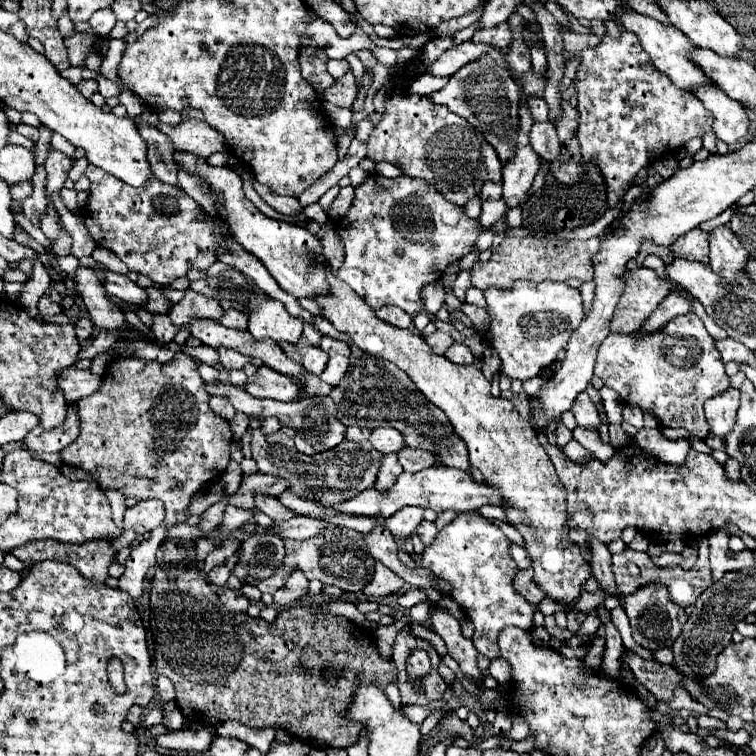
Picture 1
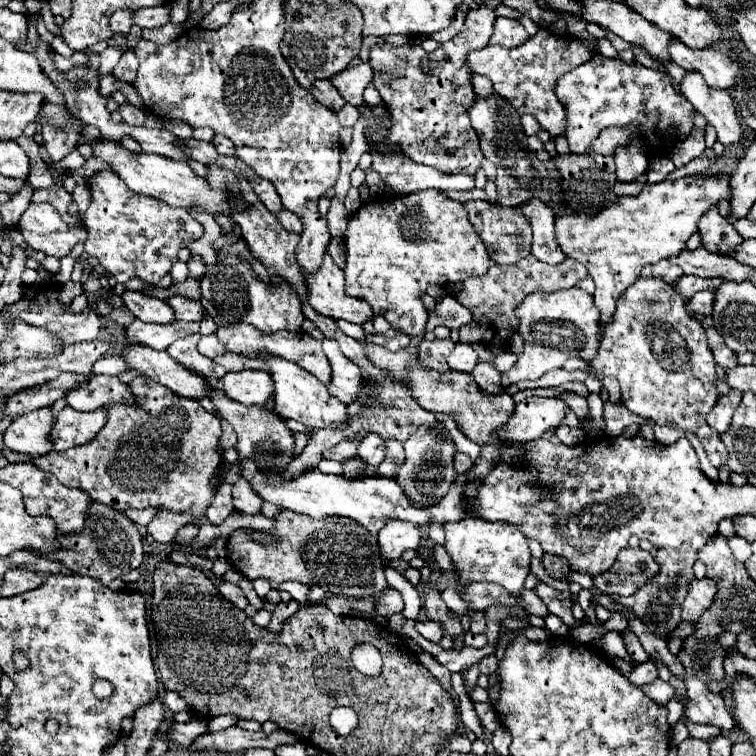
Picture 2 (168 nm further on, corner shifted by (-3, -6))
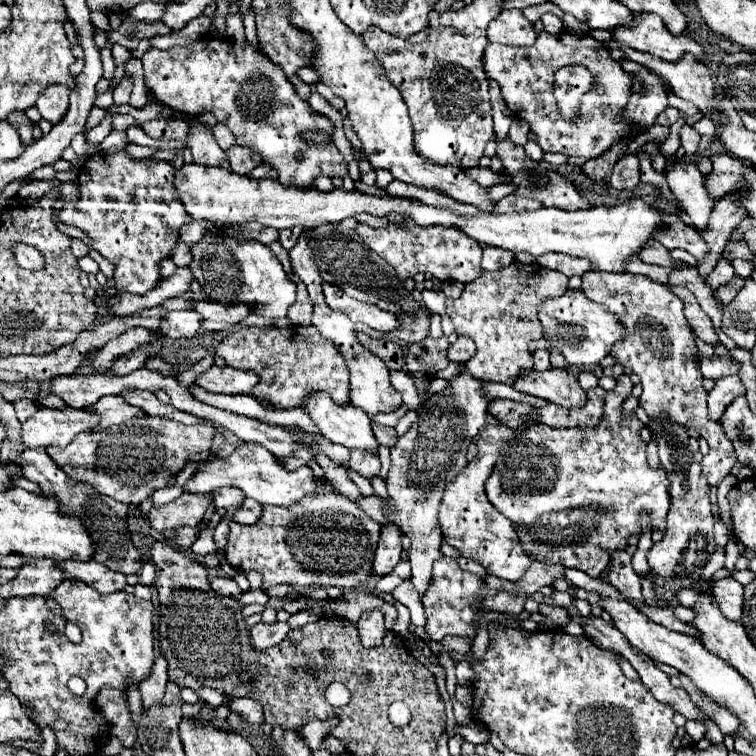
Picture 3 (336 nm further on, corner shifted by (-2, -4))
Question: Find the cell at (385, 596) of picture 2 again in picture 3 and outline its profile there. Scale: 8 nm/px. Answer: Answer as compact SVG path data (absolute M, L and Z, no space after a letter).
M377 609L365 611L361 615L361 619L357 621L357 631L359 631L359 637L361 637L361 645L365 649L381 645L385 631L387 631L387 627L383 623L383 613L377 611Z

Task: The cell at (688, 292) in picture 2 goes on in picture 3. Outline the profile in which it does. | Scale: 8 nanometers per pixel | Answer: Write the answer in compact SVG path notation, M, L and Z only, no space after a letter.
M721 259L721 261L715 265L715 269L713 269L711 277L707 277L707 281L705 281L705 283L707 283L707 285L713 285L713 289L717 289L719 285L729 283L733 277L735 277L735 269L733 269L731 261Z

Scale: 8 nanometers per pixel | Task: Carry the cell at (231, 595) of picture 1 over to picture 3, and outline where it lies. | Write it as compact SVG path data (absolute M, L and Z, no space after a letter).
M213 577L209 581L211 589L219 595L225 595L225 597L231 597L231 599L239 599L241 597L241 589L239 585L233 581L233 579L227 579L227 577Z

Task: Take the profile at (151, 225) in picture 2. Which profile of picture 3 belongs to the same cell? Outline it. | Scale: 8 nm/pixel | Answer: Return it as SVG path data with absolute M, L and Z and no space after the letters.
M125 151L95 153L83 163L77 177L79 189L85 189L87 197L81 197L77 205L65 205L65 208L59 211L60 222L85 231L93 243L93 249L97 249L107 261L115 265L113 281L119 291L129 291L139 295L151 291L159 279L159 261L171 255L171 249L175 247L179 237L179 227L191 221L173 185L173 177L175 177L173 165L163 159L153 159L153 157L131 159Z

